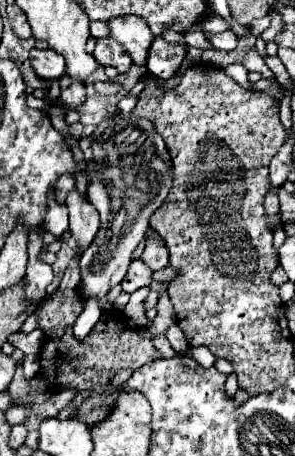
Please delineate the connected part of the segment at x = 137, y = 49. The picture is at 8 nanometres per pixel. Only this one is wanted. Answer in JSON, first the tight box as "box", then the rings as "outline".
{"box":[108,16,154,66],"outline":[[[120,16],[110,20],[108,26],[110,36],[126,48],[134,64],[144,66],[144,60],[148,58],[148,44],[154,40],[148,24],[140,16]]]}

